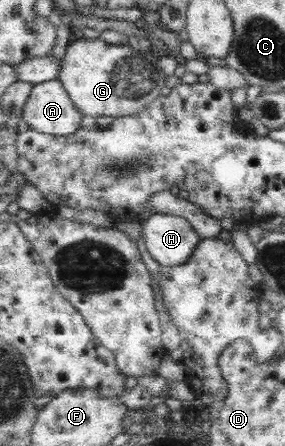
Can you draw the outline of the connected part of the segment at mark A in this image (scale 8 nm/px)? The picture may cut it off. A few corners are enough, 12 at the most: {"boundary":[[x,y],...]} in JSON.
{"boundary":[[59,79],[35,84],[30,130],[70,136],[82,114]]}

